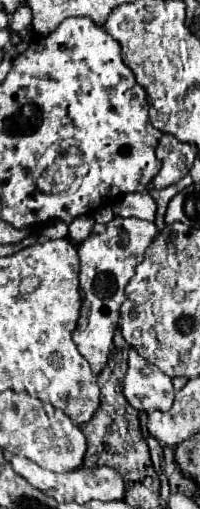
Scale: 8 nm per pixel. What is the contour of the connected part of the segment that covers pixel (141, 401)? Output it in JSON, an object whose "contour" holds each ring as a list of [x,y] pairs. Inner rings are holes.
{"contour":[[[134,348],[128,352],[128,374],[122,382],[122,392],[128,404],[142,412],[168,412],[176,396],[172,380],[160,368],[138,356]]]}

